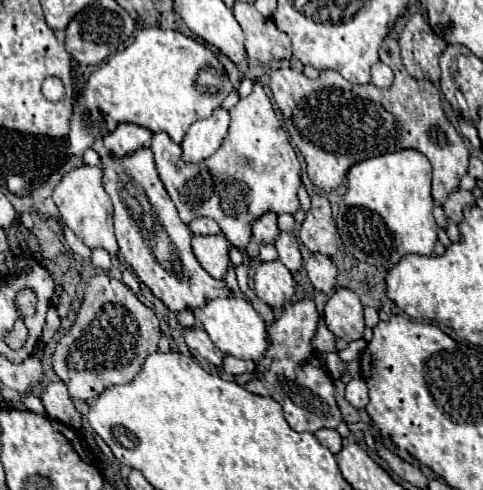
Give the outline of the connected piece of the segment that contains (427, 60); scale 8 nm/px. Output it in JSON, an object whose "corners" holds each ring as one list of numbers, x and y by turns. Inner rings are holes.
{"corners":[[414,14,400,32,398,42,408,74,438,84,440,80,438,58,446,48,446,42,434,34,428,20,422,14]]}

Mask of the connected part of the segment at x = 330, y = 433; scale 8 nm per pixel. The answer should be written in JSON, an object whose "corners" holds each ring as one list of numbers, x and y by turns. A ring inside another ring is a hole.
{"corners":[[322,428,322,430,316,432,316,438,318,438,320,444,324,444,332,454,338,454,340,448,342,448,342,436,340,436,336,430]]}

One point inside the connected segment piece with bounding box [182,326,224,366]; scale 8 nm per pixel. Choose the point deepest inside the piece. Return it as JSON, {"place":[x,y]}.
{"place":[196,339]}

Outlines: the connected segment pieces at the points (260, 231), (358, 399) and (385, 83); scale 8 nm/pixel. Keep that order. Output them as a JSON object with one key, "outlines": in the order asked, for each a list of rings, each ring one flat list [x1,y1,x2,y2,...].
{"outlines":[[[266,212,264,216,260,216,254,226,252,226,252,236,256,238,258,244,270,244,276,240,276,236,280,234,278,230,278,222,276,222,276,214,274,212]],[[354,378,346,384,346,400,354,408,364,408,368,404,368,386,362,378]],[[376,62,376,64,372,66,372,84,374,84,374,86,378,86,378,88,388,88,388,86,392,84,392,80,394,80,394,74,392,74,392,70,390,70,386,64]]]}

